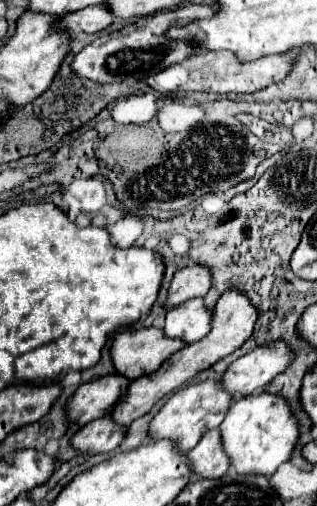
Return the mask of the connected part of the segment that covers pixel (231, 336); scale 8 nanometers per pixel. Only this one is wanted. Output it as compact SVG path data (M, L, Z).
M228 289L228 291L224 291L222 297L220 297L220 301L214 307L212 331L206 337L202 337L200 341L194 341L192 345L186 345L182 351L174 353L156 373L144 375L140 379L132 381L130 387L128 387L128 391L126 391L126 395L120 399L118 407L112 413L114 421L120 423L120 425L130 425L134 419L146 415L162 397L166 397L168 393L180 389L196 373L212 367L216 361L220 361L226 355L230 355L232 351L236 351L252 335L256 317L258 317L256 307L252 305L252 301L248 301L248 297L240 289Z

